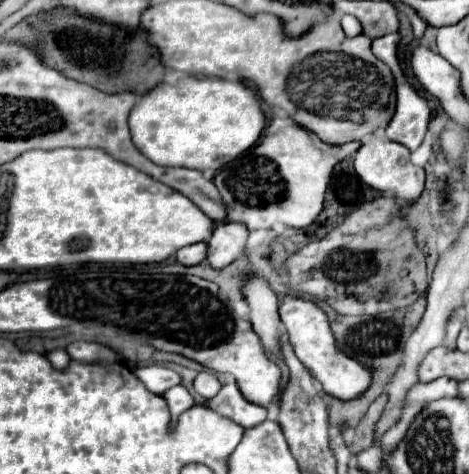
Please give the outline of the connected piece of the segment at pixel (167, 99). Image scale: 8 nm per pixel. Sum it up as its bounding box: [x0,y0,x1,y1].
[129,77,265,171]

